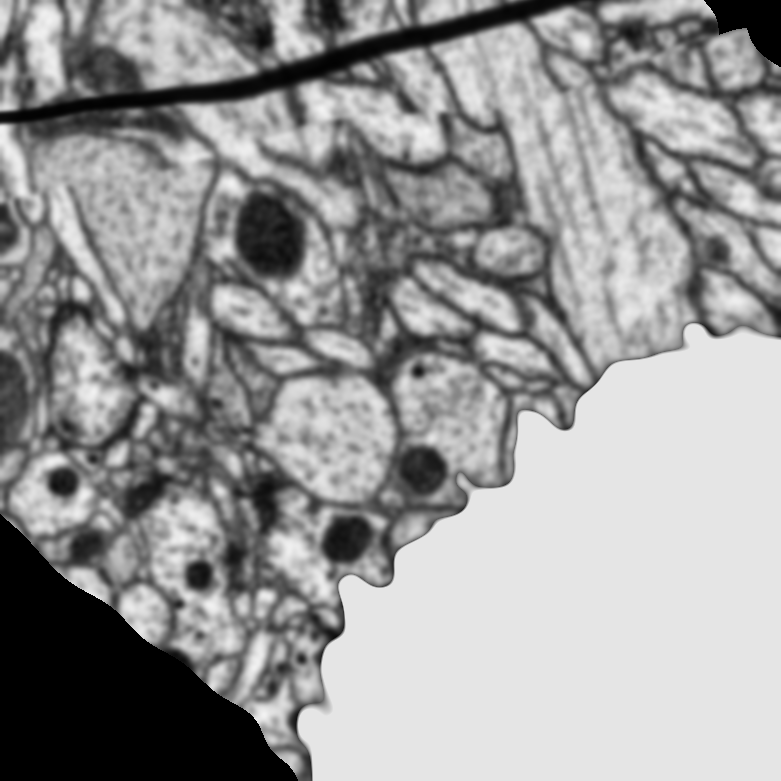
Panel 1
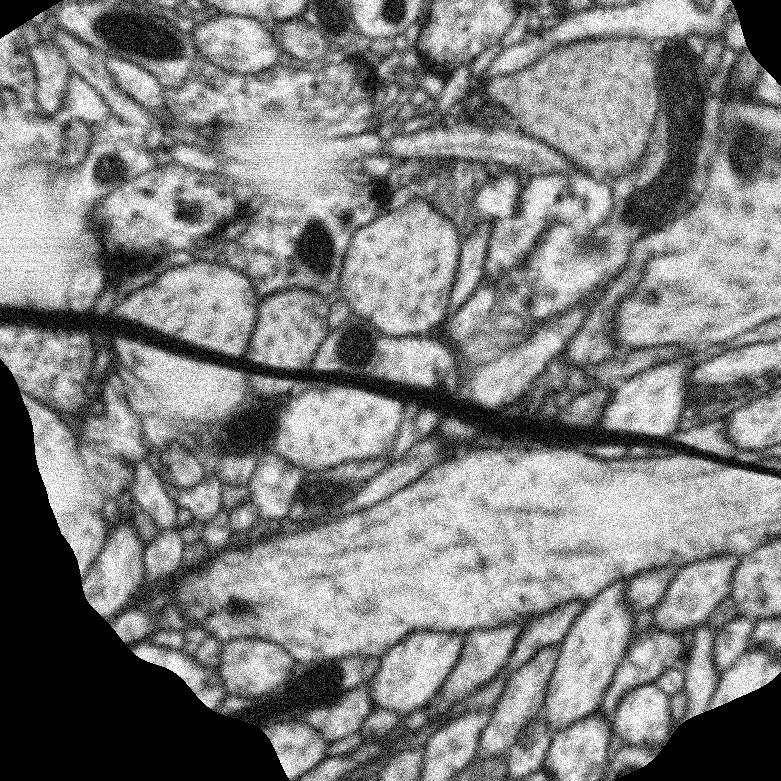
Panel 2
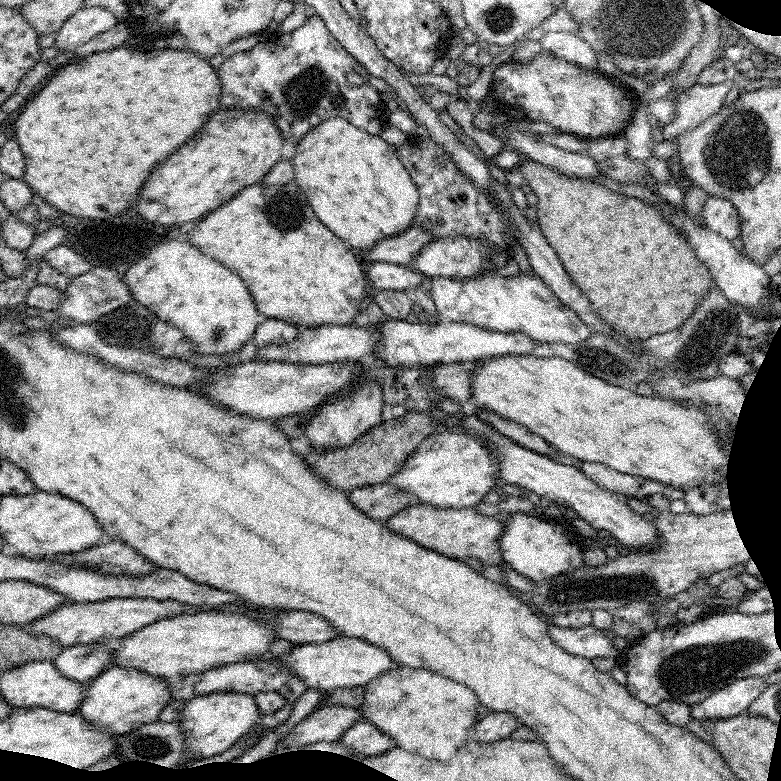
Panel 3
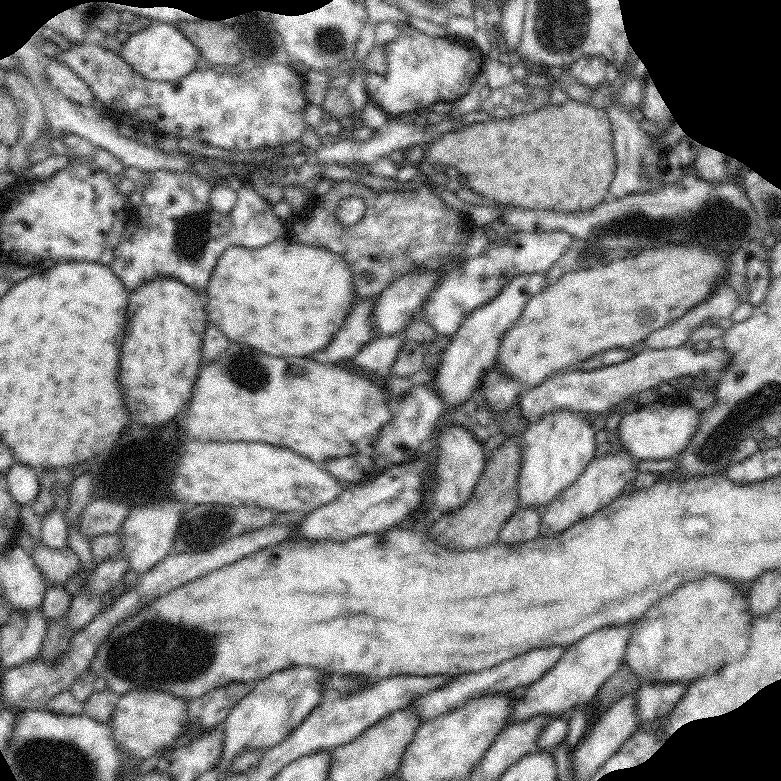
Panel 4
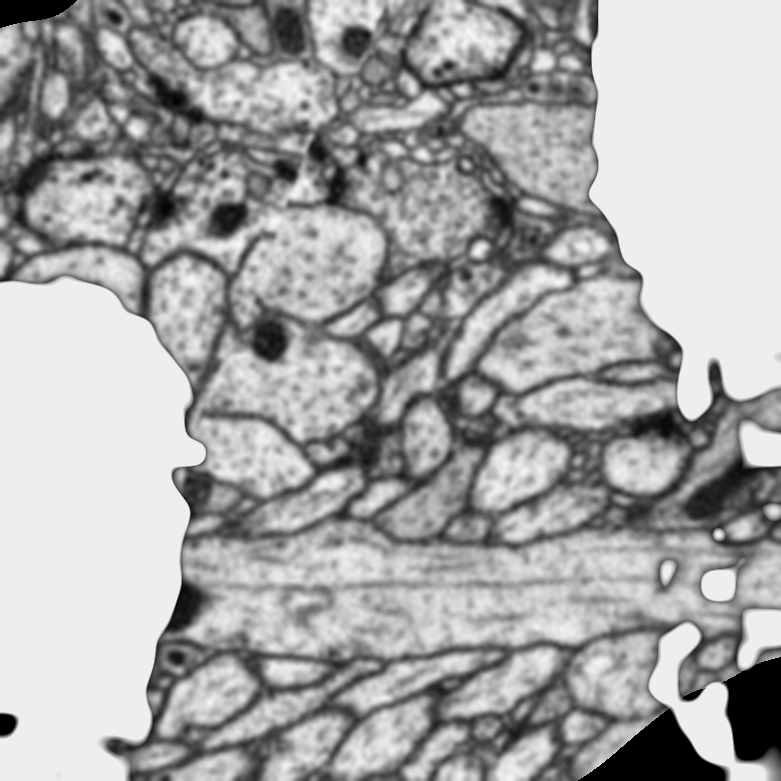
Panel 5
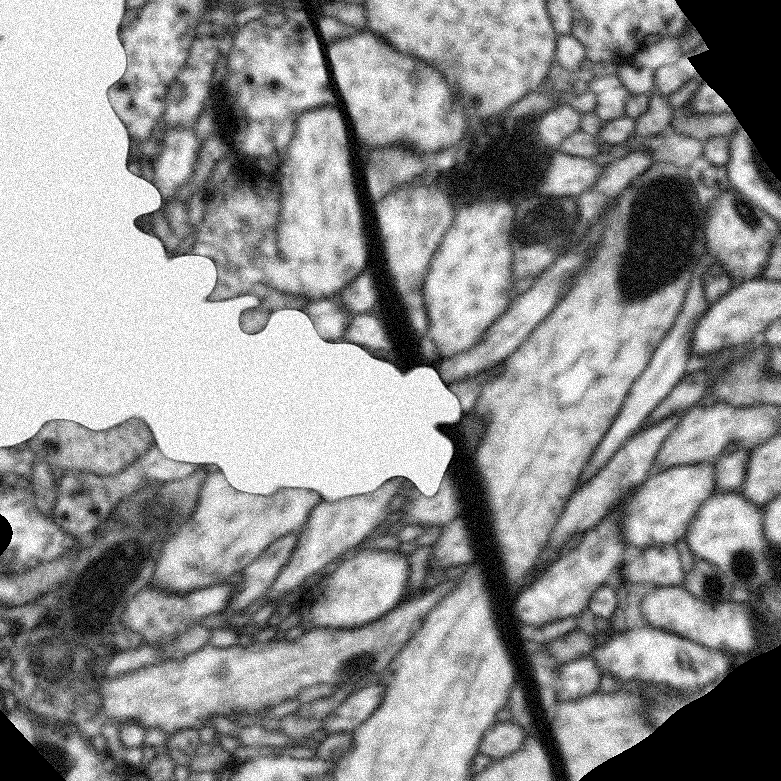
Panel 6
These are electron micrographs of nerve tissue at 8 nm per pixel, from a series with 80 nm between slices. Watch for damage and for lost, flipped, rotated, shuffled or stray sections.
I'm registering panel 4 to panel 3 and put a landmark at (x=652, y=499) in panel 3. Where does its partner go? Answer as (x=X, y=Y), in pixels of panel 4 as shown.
(x=712, y=325)

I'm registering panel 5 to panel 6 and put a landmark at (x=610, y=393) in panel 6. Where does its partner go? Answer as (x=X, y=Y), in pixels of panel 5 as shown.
(x=306, y=642)

